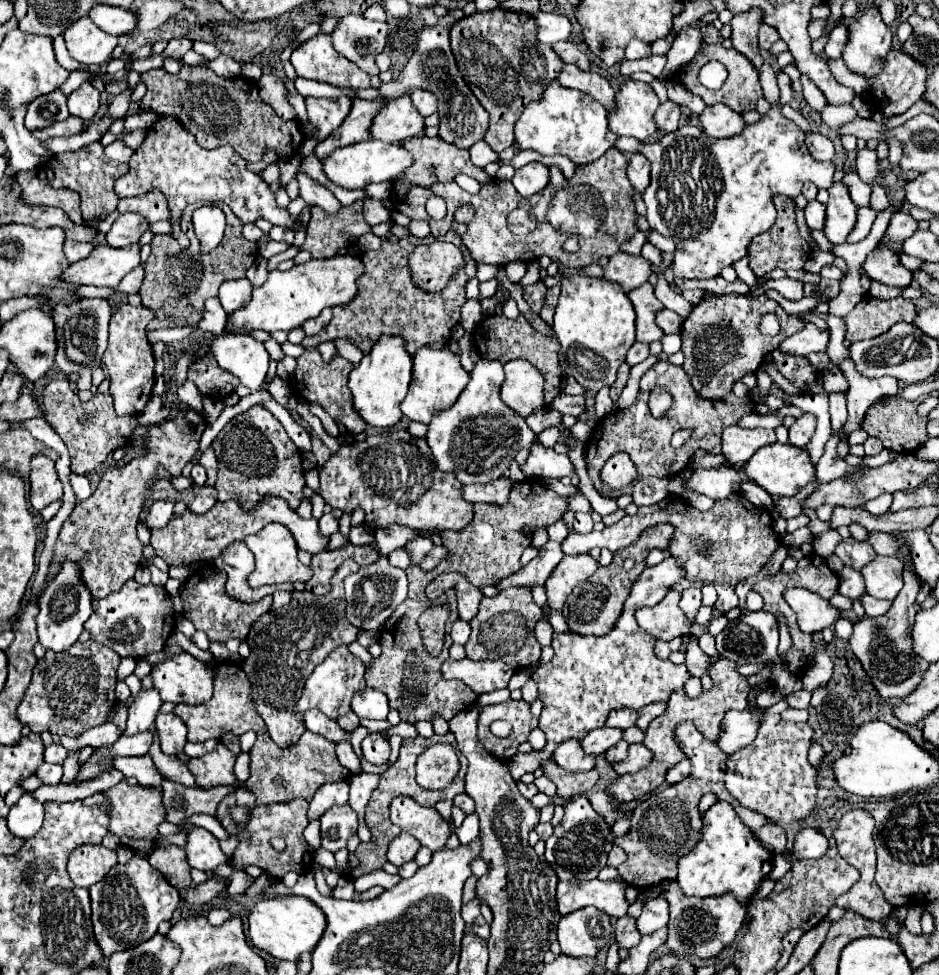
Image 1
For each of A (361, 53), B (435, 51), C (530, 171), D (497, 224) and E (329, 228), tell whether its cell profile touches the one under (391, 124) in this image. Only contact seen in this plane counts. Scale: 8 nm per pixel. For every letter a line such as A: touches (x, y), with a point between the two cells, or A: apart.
A: apart
B: touches (398, 97)
C: apart
D: apart
E: apart

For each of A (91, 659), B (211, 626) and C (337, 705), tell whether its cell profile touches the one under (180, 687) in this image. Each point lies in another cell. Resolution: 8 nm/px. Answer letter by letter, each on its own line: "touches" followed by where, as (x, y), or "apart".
A: apart
B: apart
C: apart

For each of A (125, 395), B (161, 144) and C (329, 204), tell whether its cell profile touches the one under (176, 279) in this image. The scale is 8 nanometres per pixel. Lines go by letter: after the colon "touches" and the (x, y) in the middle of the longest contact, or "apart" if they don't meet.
A: touches (153, 311)
B: touches (233, 213)
C: apart

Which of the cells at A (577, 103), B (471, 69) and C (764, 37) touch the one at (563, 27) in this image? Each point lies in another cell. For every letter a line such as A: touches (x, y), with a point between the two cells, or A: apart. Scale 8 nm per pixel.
A: apart
B: touches (535, 33)
C: apart

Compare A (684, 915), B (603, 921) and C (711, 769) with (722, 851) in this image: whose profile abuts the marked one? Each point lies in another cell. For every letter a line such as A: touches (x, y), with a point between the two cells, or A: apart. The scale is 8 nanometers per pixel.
A: touches (710, 895)
B: apart
C: touches (691, 848)

